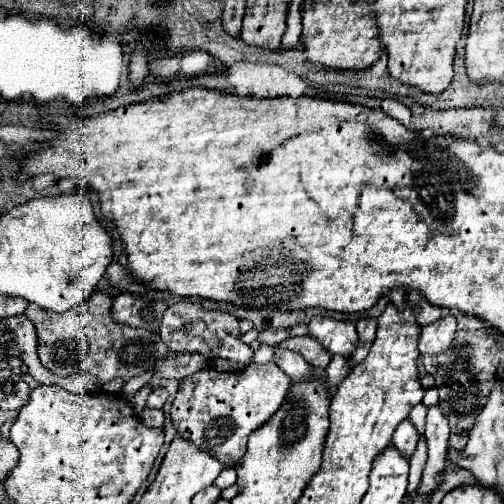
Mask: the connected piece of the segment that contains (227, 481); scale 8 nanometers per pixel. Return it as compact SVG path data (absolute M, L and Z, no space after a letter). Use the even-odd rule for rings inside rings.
M231 467L231 469L223 469L223 471L219 473L219 477L215 479L215 485L217 485L219 489L225 489L225 487L233 485L235 479L237 479L237 473L235 473L233 467Z

